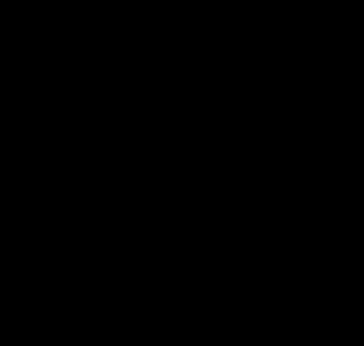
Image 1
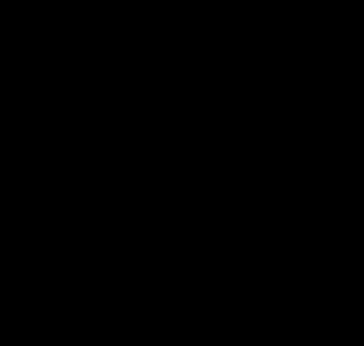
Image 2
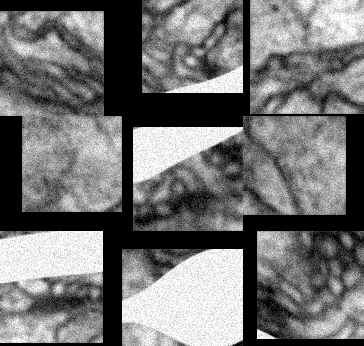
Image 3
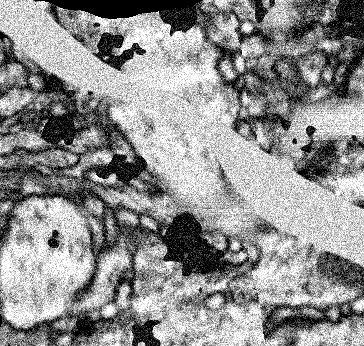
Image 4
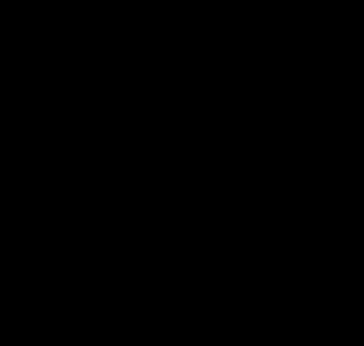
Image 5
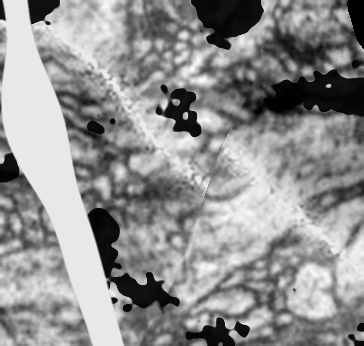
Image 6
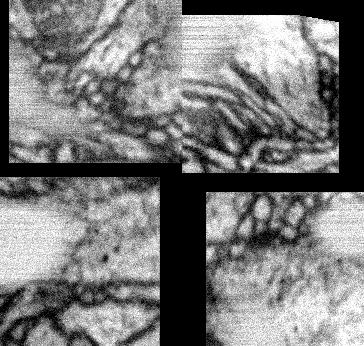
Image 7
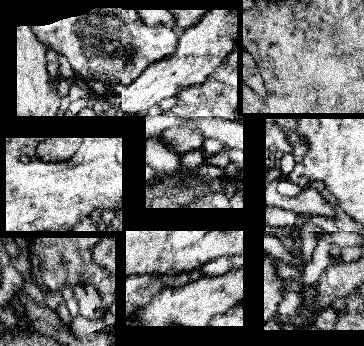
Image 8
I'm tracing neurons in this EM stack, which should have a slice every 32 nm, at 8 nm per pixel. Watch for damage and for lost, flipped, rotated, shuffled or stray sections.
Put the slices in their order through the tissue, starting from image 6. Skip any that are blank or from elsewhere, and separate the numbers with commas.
6, 3, 7, 8, 4

